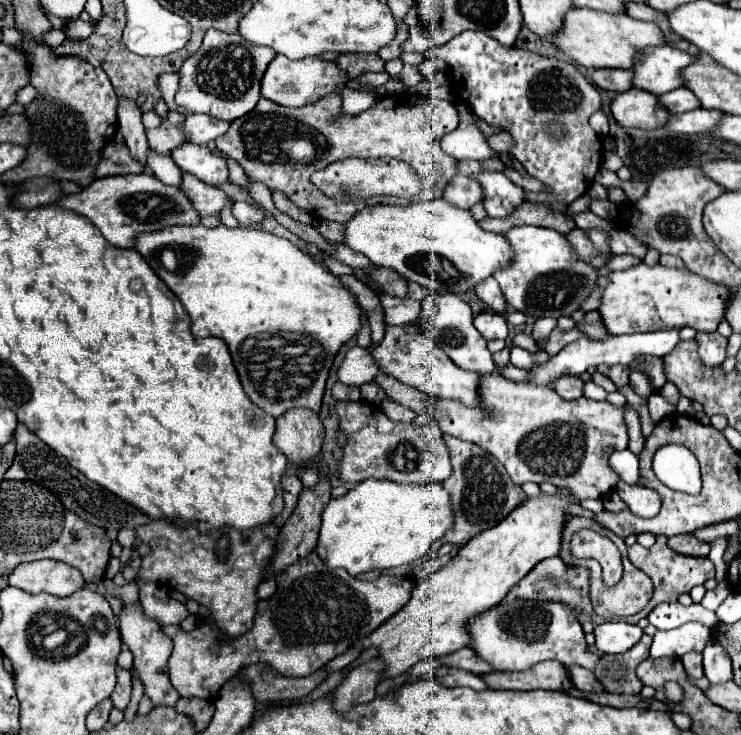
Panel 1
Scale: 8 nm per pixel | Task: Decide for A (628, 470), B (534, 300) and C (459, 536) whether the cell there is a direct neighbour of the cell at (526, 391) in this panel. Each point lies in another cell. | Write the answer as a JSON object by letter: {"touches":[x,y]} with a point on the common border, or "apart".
{"A":{"touches":[613,468]},"B":"apart","C":{"touches":[488,452]}}

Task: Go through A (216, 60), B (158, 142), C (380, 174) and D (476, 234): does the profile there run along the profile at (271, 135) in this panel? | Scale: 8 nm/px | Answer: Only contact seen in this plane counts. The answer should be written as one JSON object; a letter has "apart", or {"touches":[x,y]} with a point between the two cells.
{"A":{"touches":[247,112]},"B":"apart","C":{"touches":[361,158]},"D":{"touches":[358,211]}}

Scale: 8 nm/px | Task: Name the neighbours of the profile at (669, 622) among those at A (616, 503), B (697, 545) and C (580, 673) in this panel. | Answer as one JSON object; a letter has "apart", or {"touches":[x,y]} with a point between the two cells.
{"A":"apart","B":"apart","C":"apart"}

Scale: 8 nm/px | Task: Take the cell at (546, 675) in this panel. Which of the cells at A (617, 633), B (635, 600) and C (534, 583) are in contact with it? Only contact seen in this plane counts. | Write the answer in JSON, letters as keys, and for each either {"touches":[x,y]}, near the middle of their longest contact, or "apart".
{"A":"apart","B":"apart","C":"apart"}

